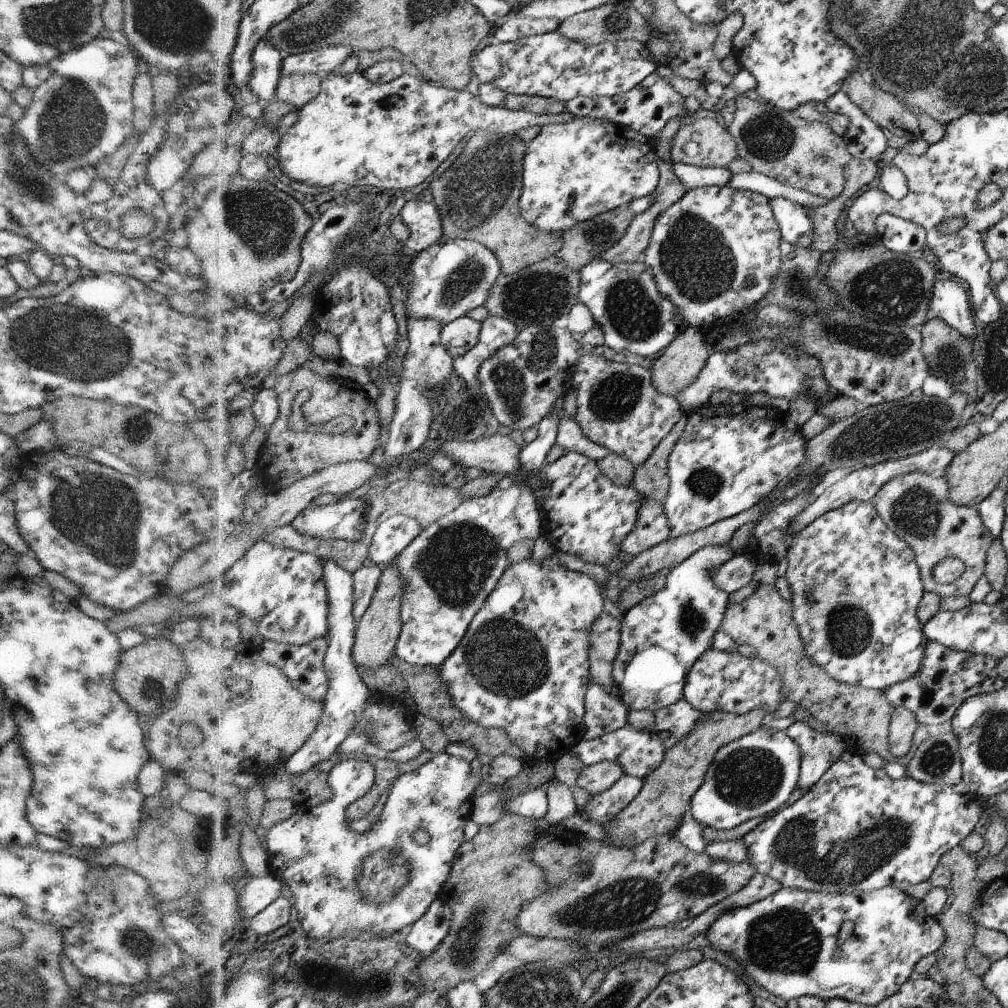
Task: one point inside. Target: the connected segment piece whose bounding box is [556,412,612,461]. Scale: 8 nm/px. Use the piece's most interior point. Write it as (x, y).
(570, 436)

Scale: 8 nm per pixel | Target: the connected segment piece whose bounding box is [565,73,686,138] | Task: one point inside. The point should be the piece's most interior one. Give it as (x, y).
(647, 107)

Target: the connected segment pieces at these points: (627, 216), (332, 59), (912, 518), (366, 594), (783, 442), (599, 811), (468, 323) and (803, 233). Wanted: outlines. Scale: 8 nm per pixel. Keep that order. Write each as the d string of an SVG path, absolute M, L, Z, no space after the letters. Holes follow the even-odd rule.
M622 206L574 225L572 229L562 234L564 244L556 257L560 257L571 269L580 270L584 268L590 261L596 259L601 252L613 247L625 236L635 216L633 210Z
M340 45L310 51L307 53L298 53L285 57L283 64L282 79L292 75L317 74L319 76L328 76L338 70L352 56L353 52L357 52L353 47Z
M916 471L893 476L870 500L886 526L913 547L926 592L937 594L941 599L969 596L973 592L985 574L986 555L994 539L985 527L980 510L951 501L950 492L951 486L946 477ZM948 557L958 557L965 564L965 571L956 582L942 585L934 578L933 570Z
M370 562L355 572L355 614L358 621L368 612L375 600L383 572L380 566Z
M746 403L728 406L702 406L688 414L685 429L675 442L667 460L669 489L663 511L669 526L669 538L696 533L718 521L751 509L770 494L786 477L802 466L806 458L806 439L801 427L790 420L788 411L772 406L754 407Z
M630 774L622 776L612 788L586 799L584 818L596 820L598 824L604 826L636 800L643 786L644 780L641 778Z
M464 316L444 326L443 341L450 354L458 359L479 344L481 330L481 323Z
M782 197L773 198L771 206L781 227L782 240L801 247L813 246L813 219L802 205Z

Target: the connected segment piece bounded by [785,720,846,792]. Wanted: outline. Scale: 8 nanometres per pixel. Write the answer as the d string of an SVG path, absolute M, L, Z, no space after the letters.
M789 721L786 734L799 744L801 769L798 787L812 790L814 784L845 752L846 746L838 732L816 731L802 721Z

